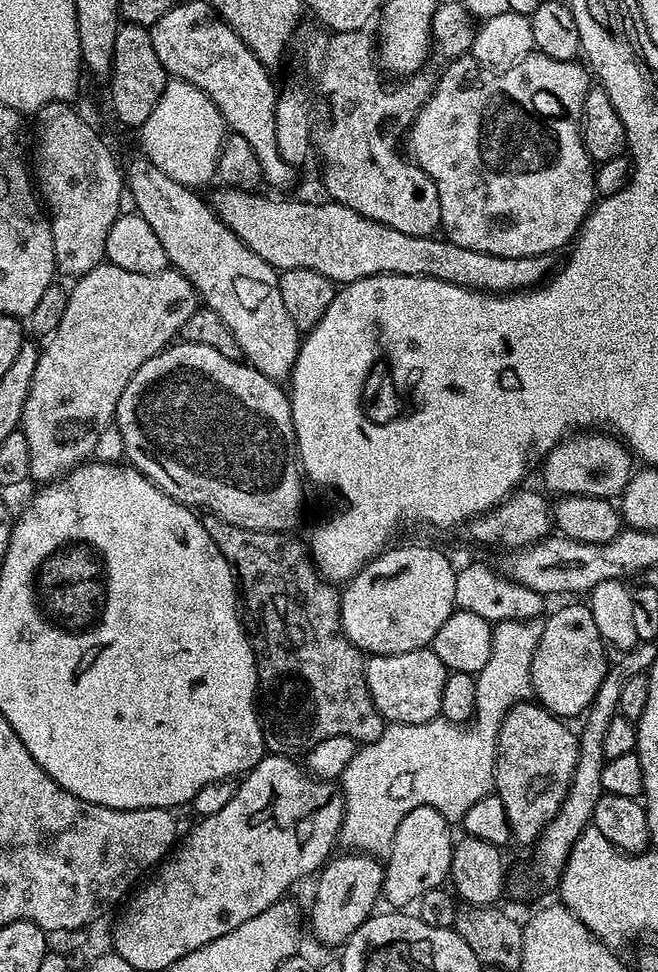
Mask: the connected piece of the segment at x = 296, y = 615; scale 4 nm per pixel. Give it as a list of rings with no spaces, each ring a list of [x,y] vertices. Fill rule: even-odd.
[[[211,514],[205,515],[203,521],[206,534],[214,538],[218,550],[222,550],[232,565],[242,597],[242,608],[251,635],[256,639],[258,688],[263,703],[264,700],[268,703],[265,749],[272,754],[304,754],[318,746],[318,742],[335,736],[348,736],[361,745],[375,742],[383,734],[386,721],[374,706],[364,677],[365,657],[344,636],[344,628],[340,625],[340,592],[332,589],[335,587],[321,577],[305,541],[303,544],[292,534],[283,532],[246,530]]]

